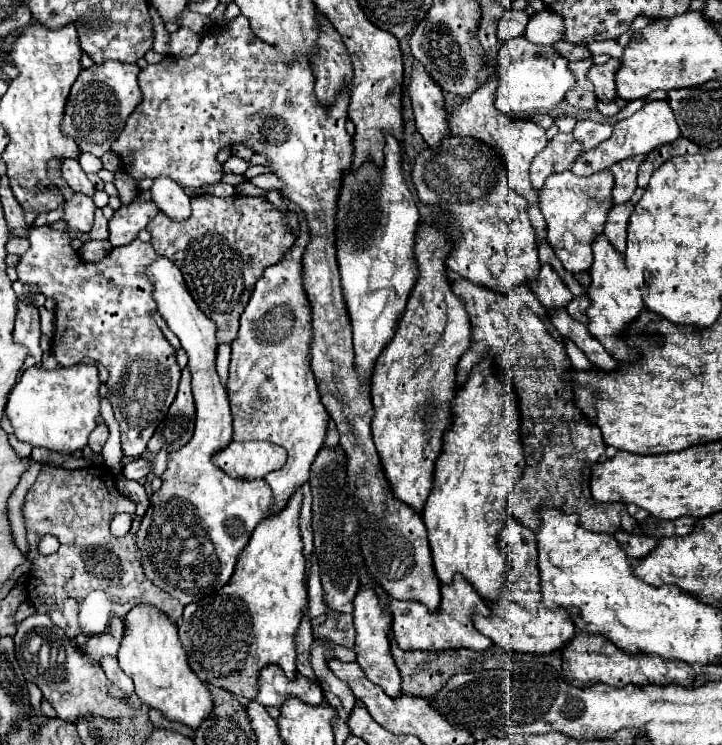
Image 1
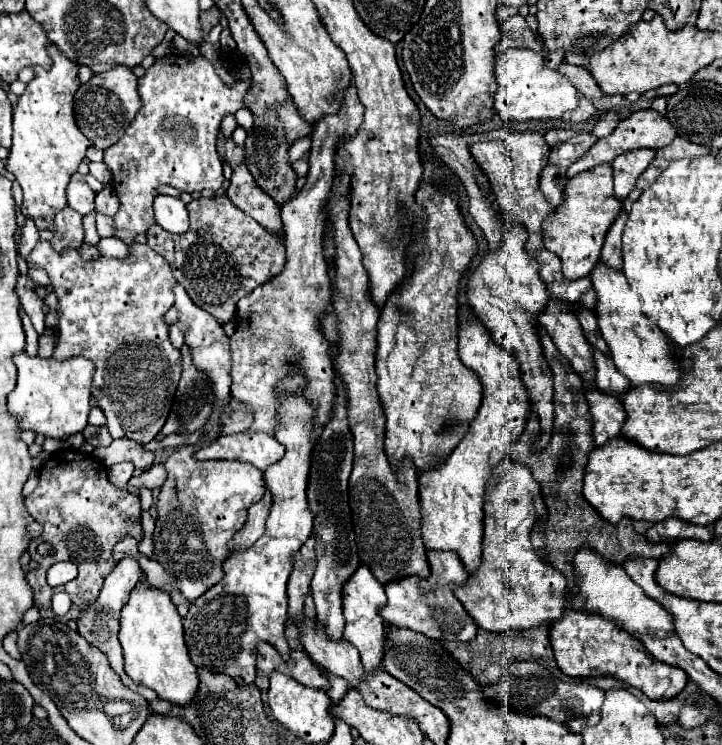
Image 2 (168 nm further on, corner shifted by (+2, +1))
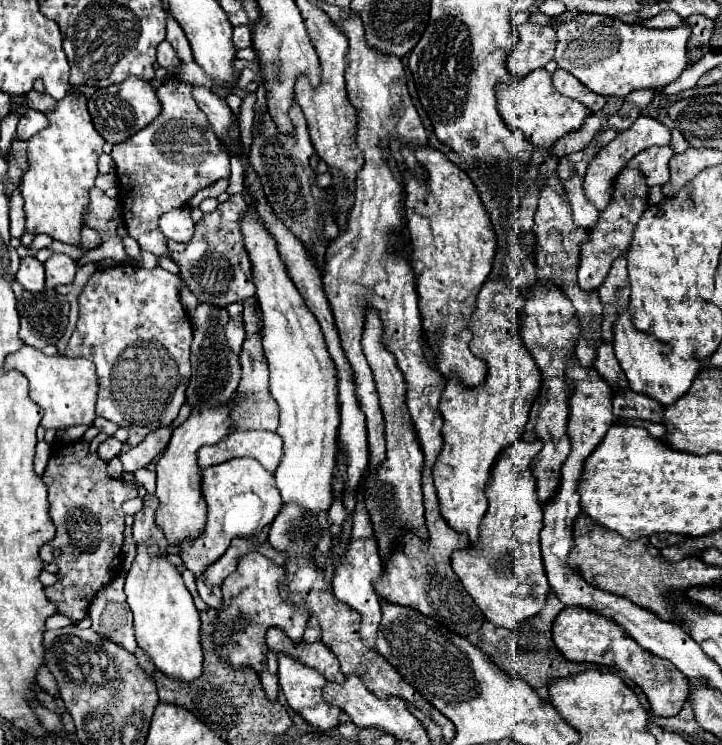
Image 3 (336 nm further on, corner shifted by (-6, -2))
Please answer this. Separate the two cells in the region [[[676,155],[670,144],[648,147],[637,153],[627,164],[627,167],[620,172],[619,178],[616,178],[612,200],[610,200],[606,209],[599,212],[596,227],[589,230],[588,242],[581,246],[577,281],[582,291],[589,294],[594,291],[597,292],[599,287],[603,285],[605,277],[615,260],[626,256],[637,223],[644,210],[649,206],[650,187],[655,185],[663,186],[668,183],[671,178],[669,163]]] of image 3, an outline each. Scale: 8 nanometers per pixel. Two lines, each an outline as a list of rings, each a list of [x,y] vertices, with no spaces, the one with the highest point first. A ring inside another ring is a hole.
[[[670,144],[655,145],[637,153],[627,164],[627,167],[643,173],[646,176],[648,185],[663,186],[671,178],[669,163],[676,155]]]
[[[626,167],[616,178],[615,190],[606,206],[606,209],[599,212],[599,219],[596,227],[589,230],[588,242],[581,246],[580,264],[578,266],[577,281],[580,289],[589,294],[596,291],[603,285],[615,260],[626,256],[630,243],[634,236],[634,230],[642,217],[644,210],[648,208],[648,197],[650,197],[650,185],[646,176],[636,169]]]

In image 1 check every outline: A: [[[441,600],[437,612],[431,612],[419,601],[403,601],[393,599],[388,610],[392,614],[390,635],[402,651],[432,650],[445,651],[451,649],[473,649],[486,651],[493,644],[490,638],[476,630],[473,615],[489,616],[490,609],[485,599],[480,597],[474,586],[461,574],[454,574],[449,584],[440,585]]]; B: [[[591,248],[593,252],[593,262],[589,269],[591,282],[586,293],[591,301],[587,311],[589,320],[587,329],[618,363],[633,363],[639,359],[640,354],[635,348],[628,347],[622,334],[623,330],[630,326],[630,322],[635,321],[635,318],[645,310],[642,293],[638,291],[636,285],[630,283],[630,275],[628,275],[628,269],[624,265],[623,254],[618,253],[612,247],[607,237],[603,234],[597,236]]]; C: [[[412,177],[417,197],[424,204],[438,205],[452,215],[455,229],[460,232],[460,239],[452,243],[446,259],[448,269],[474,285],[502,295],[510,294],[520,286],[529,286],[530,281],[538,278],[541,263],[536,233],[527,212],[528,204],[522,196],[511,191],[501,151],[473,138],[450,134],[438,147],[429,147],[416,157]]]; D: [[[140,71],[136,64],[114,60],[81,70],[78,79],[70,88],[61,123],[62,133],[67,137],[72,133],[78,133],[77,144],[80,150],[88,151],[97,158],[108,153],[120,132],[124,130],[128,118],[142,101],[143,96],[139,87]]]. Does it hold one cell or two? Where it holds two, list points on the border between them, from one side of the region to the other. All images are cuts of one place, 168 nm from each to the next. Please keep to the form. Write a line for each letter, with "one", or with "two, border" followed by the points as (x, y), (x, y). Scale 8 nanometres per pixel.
A: one
B: one
C: one
D: one

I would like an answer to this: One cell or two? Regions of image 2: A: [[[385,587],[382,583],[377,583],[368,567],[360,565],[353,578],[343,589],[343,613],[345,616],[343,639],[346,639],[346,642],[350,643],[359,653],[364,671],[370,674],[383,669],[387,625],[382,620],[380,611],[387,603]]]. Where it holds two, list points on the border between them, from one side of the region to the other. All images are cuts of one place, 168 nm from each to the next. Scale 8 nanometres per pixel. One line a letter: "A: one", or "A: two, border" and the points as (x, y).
A: one

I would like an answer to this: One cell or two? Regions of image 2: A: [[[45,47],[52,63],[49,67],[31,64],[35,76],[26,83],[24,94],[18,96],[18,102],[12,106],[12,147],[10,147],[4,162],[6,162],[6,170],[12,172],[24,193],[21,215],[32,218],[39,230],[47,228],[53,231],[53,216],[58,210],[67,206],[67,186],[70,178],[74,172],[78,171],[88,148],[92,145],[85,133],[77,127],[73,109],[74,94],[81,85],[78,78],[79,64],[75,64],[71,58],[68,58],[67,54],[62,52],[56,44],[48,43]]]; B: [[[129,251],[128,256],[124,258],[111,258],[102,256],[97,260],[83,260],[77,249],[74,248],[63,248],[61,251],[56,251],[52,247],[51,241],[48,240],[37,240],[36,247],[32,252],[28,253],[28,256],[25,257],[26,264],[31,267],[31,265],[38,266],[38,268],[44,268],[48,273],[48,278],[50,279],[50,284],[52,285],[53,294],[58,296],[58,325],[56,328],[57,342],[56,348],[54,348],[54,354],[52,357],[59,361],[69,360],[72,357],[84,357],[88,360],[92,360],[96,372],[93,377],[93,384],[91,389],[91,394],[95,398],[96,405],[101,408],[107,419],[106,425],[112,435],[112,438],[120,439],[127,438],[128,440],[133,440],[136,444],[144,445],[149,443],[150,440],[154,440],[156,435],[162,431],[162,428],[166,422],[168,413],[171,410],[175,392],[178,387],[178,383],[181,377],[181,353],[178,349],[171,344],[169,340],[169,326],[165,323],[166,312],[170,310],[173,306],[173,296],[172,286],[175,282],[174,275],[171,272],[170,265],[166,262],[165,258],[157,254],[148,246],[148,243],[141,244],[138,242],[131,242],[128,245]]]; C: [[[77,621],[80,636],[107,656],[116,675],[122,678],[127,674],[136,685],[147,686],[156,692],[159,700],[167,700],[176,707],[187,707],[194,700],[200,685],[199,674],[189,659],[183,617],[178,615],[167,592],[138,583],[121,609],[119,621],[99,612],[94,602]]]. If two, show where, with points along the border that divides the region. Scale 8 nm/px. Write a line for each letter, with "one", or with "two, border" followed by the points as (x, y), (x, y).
A: one
B: one
C: two, border (119, 621), (117, 637), (122, 650), (122, 668), (124, 672)

